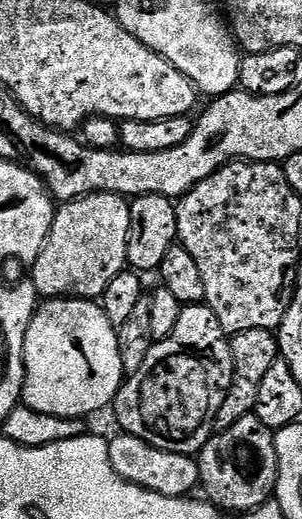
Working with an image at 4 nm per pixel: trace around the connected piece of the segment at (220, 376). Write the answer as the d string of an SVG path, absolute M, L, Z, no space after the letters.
M204 303L199 305L186 305L182 308L181 314L179 315L179 323L175 323L175 331L171 331L171 335L165 337L161 341L154 341L151 351L147 351L147 359L143 359L143 364L139 367L139 371L135 371L126 376L111 409L112 412L117 412L117 421L122 425L120 428L124 430L124 432L130 433L132 437L143 439L143 443L151 443L151 447L159 447L163 451L175 451L176 453L197 455L200 454L203 446L209 442L210 437L212 437L215 432L217 412L219 411L219 407L223 407L223 399L231 387L232 378L233 347L225 329L219 323L219 319L212 313L209 306Z

